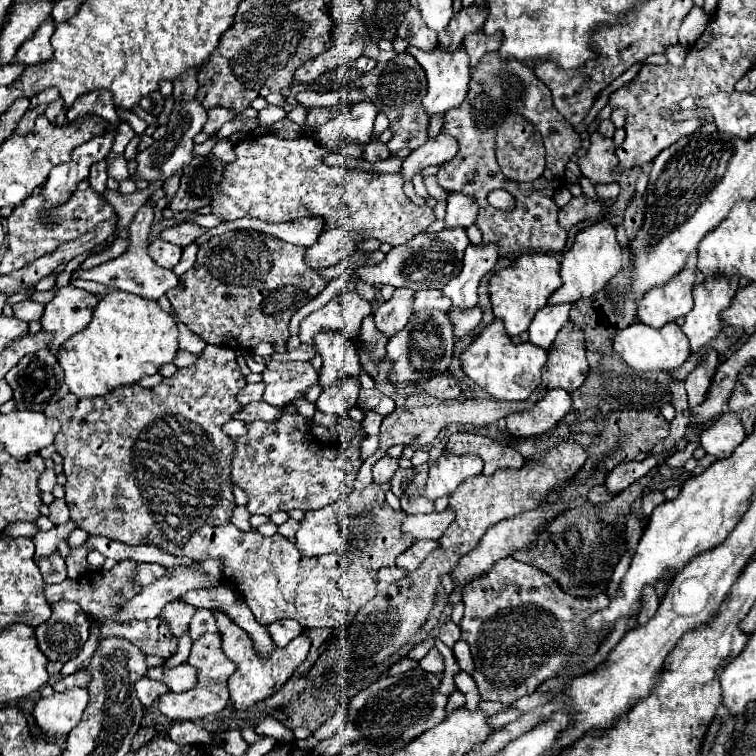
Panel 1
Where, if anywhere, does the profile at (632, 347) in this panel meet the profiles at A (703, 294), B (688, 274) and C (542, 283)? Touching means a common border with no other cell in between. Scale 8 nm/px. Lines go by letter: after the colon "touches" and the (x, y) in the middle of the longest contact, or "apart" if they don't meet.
A: touches (686, 338)
B: touches (653, 326)
C: apart

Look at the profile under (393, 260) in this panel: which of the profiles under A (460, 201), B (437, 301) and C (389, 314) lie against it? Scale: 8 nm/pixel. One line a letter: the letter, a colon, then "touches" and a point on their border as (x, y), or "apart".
A: touches (455, 226)
B: touches (428, 289)
C: touches (405, 287)

